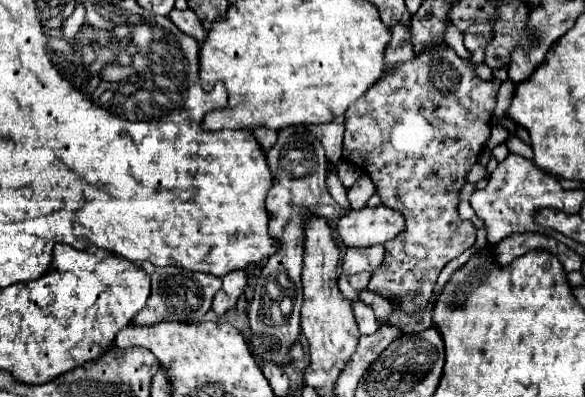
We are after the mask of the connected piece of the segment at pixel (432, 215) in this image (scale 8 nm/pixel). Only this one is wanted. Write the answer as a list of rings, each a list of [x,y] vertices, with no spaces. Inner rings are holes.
[[[430,49],[428,53],[420,53],[420,57],[398,63],[388,77],[378,81],[364,97],[360,97],[360,101],[348,107],[342,157],[364,167],[374,181],[382,203],[406,217],[406,231],[396,237],[396,247],[386,253],[384,265],[372,273],[368,289],[384,297],[400,299],[398,307],[404,313],[422,313],[432,297],[442,267],[470,249],[476,241],[472,221],[464,221],[458,215],[458,191],[466,183],[466,173],[478,161],[478,155],[490,137],[490,117],[496,107],[498,87],[498,79],[480,79],[474,73],[472,63],[460,59],[454,49]]]

